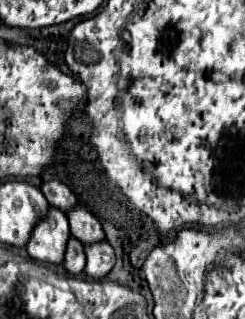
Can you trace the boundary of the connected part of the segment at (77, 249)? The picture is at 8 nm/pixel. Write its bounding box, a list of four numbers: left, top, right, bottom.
[64,238,86,274]

